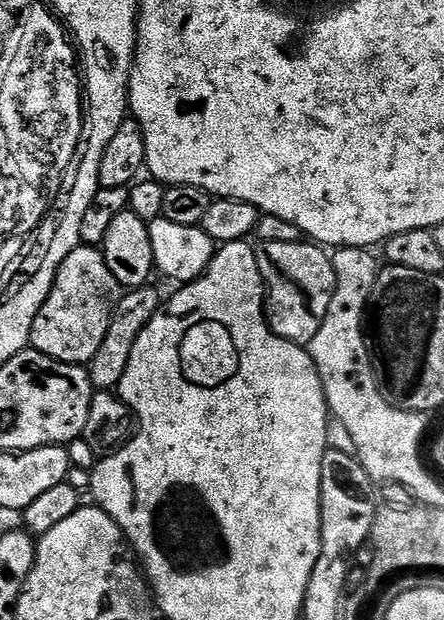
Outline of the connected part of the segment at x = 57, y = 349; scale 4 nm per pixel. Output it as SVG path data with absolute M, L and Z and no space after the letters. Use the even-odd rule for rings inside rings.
M76 247L56 270L54 285L32 326L31 346L63 363L86 365L102 346L117 302L118 284L110 265L106 265L103 250Z

